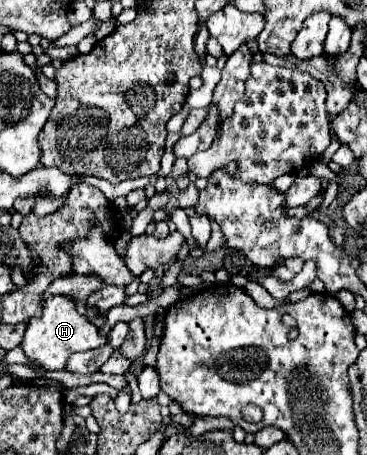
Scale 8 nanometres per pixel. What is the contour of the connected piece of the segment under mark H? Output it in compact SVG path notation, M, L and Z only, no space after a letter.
M62 295L50 297L42 303L42 315L34 317L26 325L26 333L22 339L22 351L32 361L30 367L40 367L44 371L64 369L66 359L76 351L88 351L104 345L108 341L106 335L100 335L98 327L92 325L84 315L80 315L74 307L72 299Z

